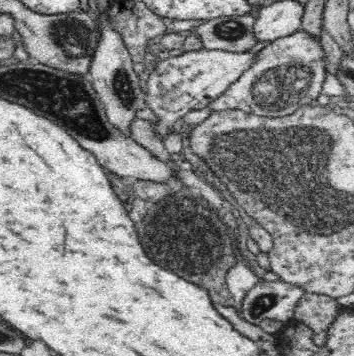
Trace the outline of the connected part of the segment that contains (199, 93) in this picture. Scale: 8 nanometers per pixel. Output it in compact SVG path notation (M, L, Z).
M199 51L169 56L167 59L156 60L154 69L150 71L145 83L144 105L151 109L157 121L150 121L151 129L159 141L165 141L177 127L179 119L191 110L202 110L222 95L241 73L251 65L253 54L246 52L236 54L228 51Z

